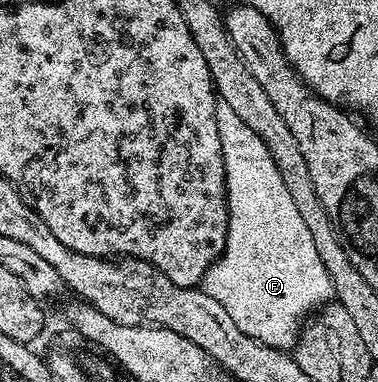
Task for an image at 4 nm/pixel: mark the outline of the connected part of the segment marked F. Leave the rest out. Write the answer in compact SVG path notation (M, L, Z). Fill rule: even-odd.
M218 100L216 106L216 130L220 134L220 150L224 158L226 205L230 217L228 218L228 234L226 235L226 245L222 251L222 256L219 260L214 261L213 266L206 271L206 276L202 279L200 287L212 298L216 298L216 302L220 302L220 306L224 306L224 310L228 310L232 322L236 322L236 326L240 326L240 330L244 330L244 334L248 334L248 338L256 338L260 342L264 342L264 346L272 346L283 350L293 349L295 344L298 343L300 325L303 321L315 310L321 309L323 305L327 305L334 300L332 278L328 278L328 270L324 270L324 262L320 262L320 254L316 254L316 245L312 242L312 234L309 232L308 226L304 226L304 222L300 219L300 213L296 211L296 205L292 202L288 189L284 186L284 178L280 178L280 170L276 170L276 162L272 158L268 146L264 146L261 138L228 107L228 102L223 100Z

